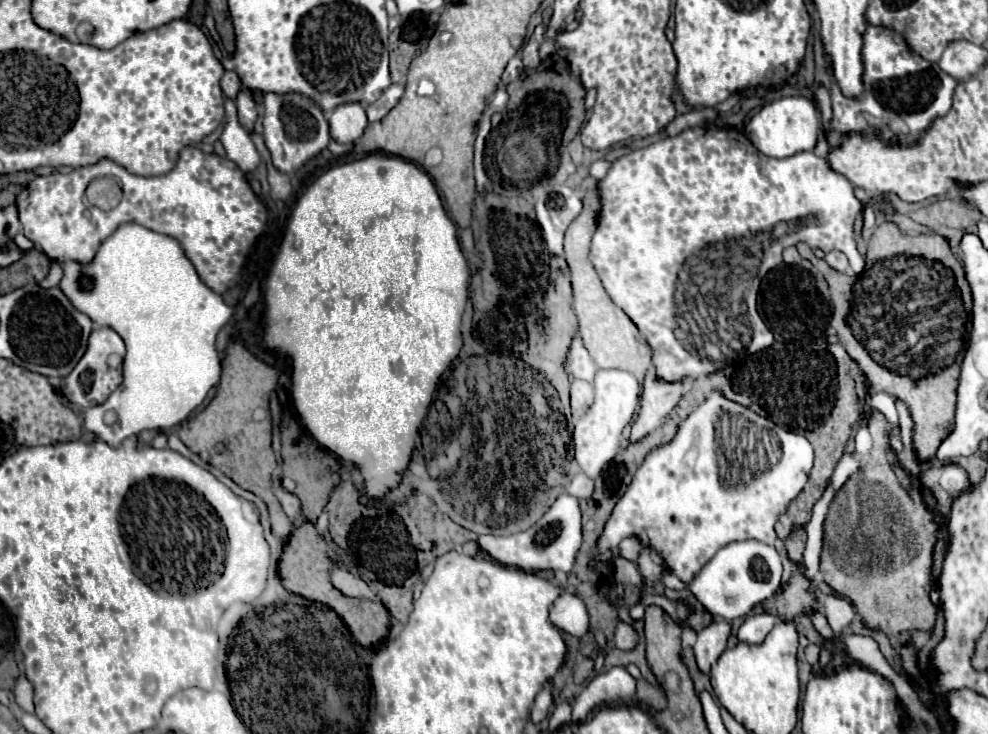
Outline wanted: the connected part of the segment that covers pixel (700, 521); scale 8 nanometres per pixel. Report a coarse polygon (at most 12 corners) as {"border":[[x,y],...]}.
{"border":[[722,391],[646,455],[598,539],[688,585],[804,489],[812,445]]}

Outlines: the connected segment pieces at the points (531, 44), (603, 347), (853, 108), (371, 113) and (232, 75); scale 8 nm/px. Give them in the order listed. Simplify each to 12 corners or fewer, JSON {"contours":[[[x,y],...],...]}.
{"contours":[[[541,24],[535,28],[526,47],[522,61],[526,68],[537,68],[541,62],[537,36]],[[584,195],[564,253],[584,347],[600,369],[644,381],[652,351],[606,295],[588,249],[600,211]],[[886,27],[864,33],[864,95],[832,125],[914,143],[958,81]],[[392,83],[366,107],[368,121],[380,119],[398,103],[404,87]],[[226,71],[220,81],[226,99],[236,99],[242,81],[236,71]]]}

